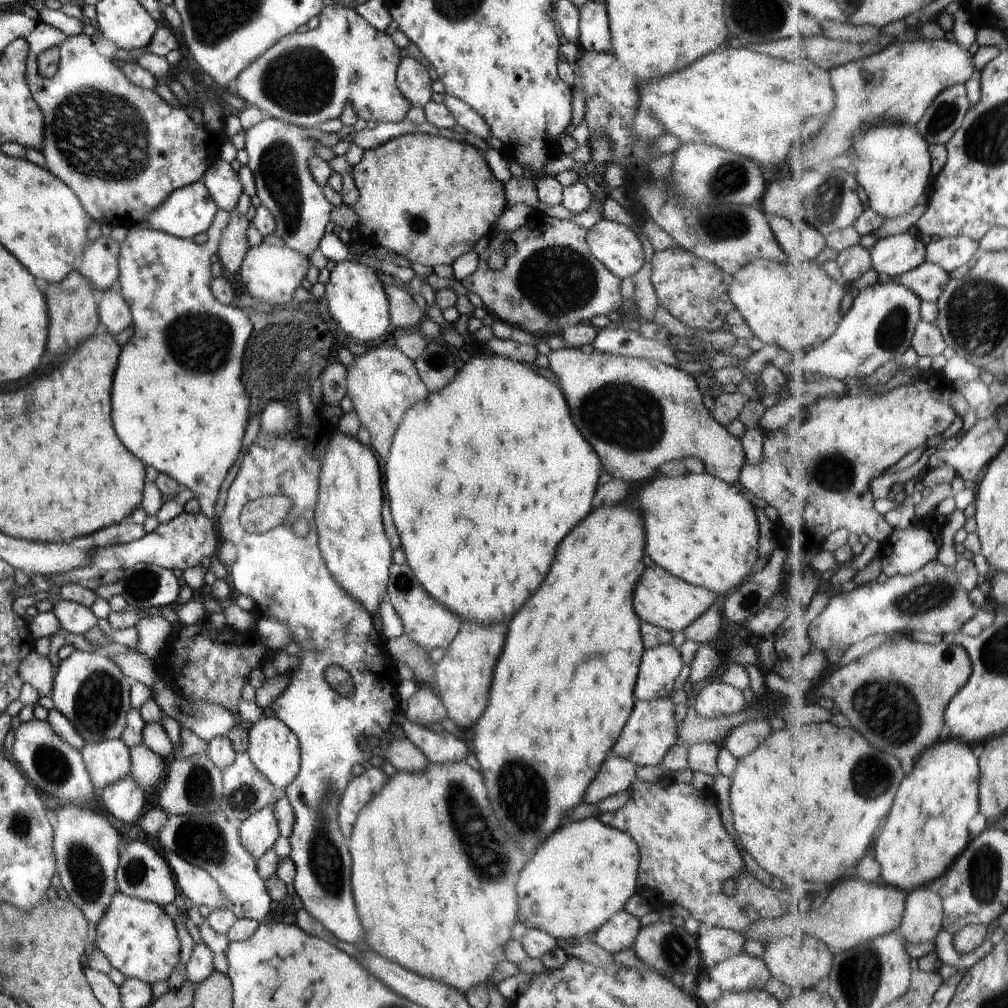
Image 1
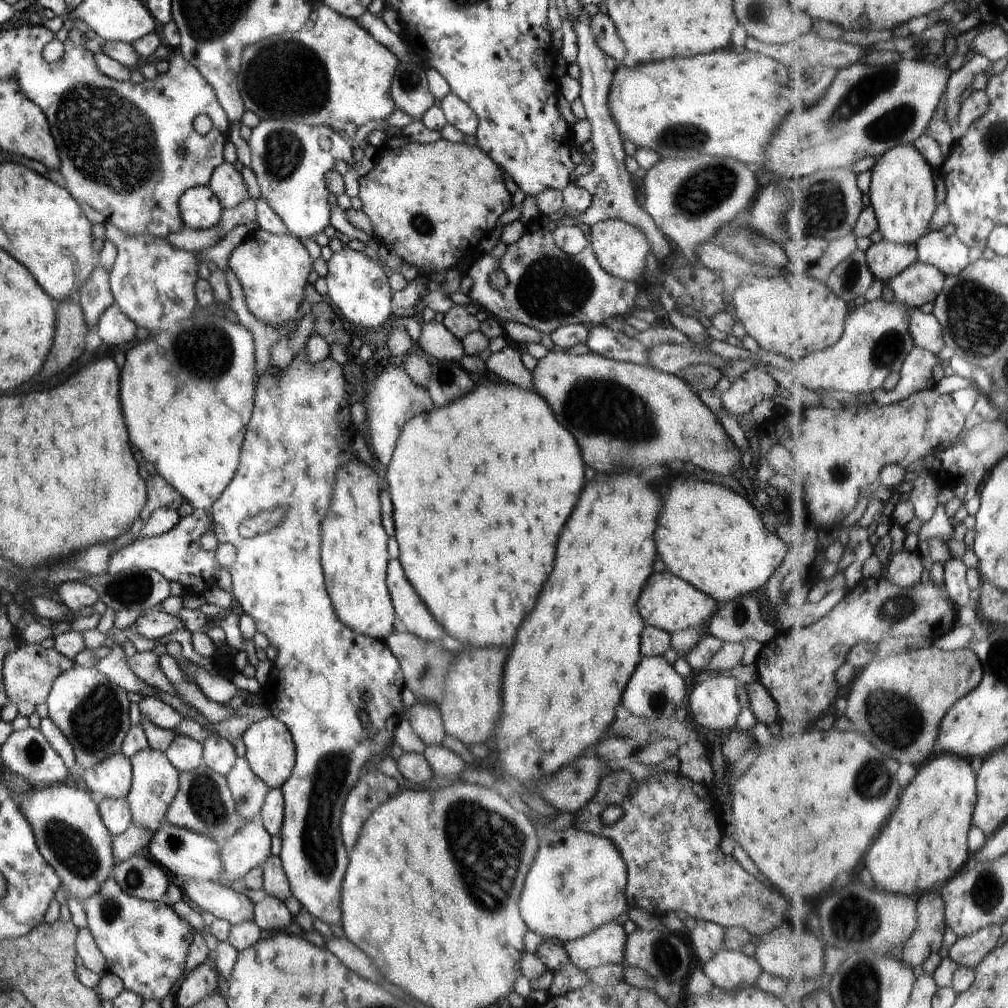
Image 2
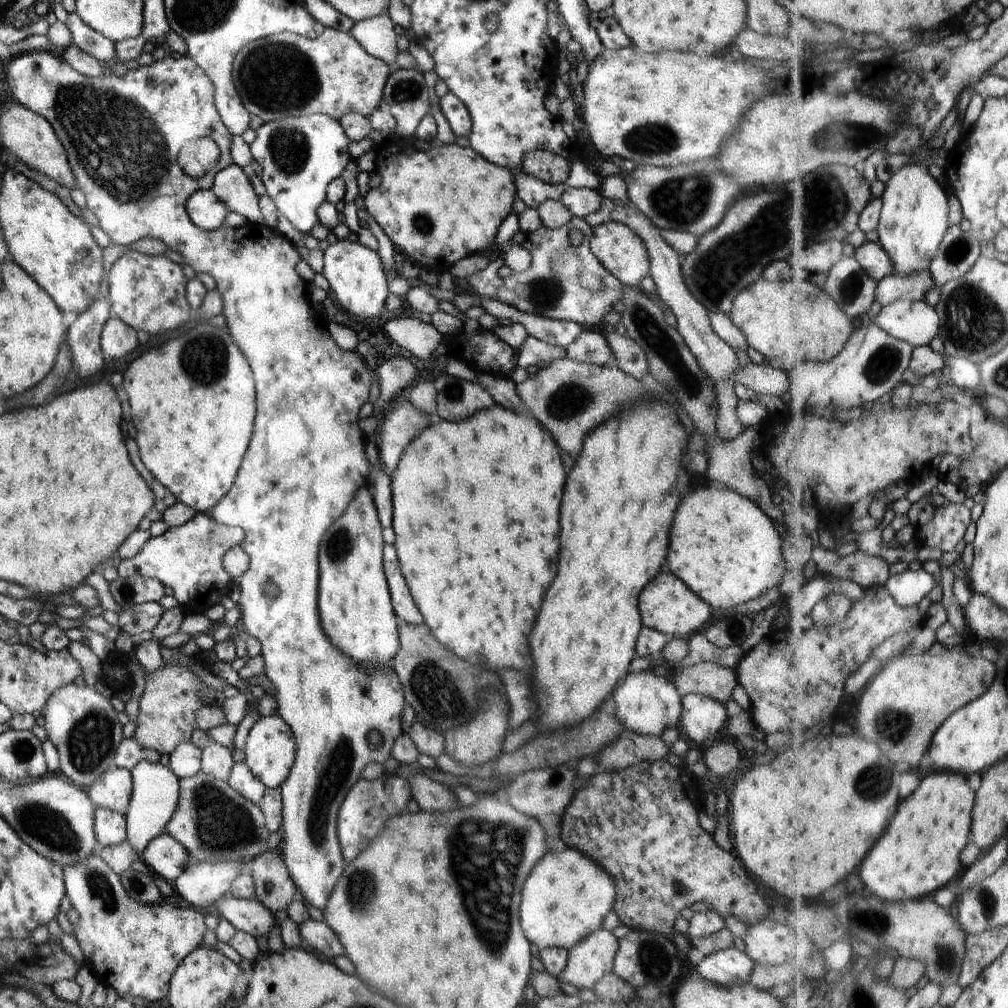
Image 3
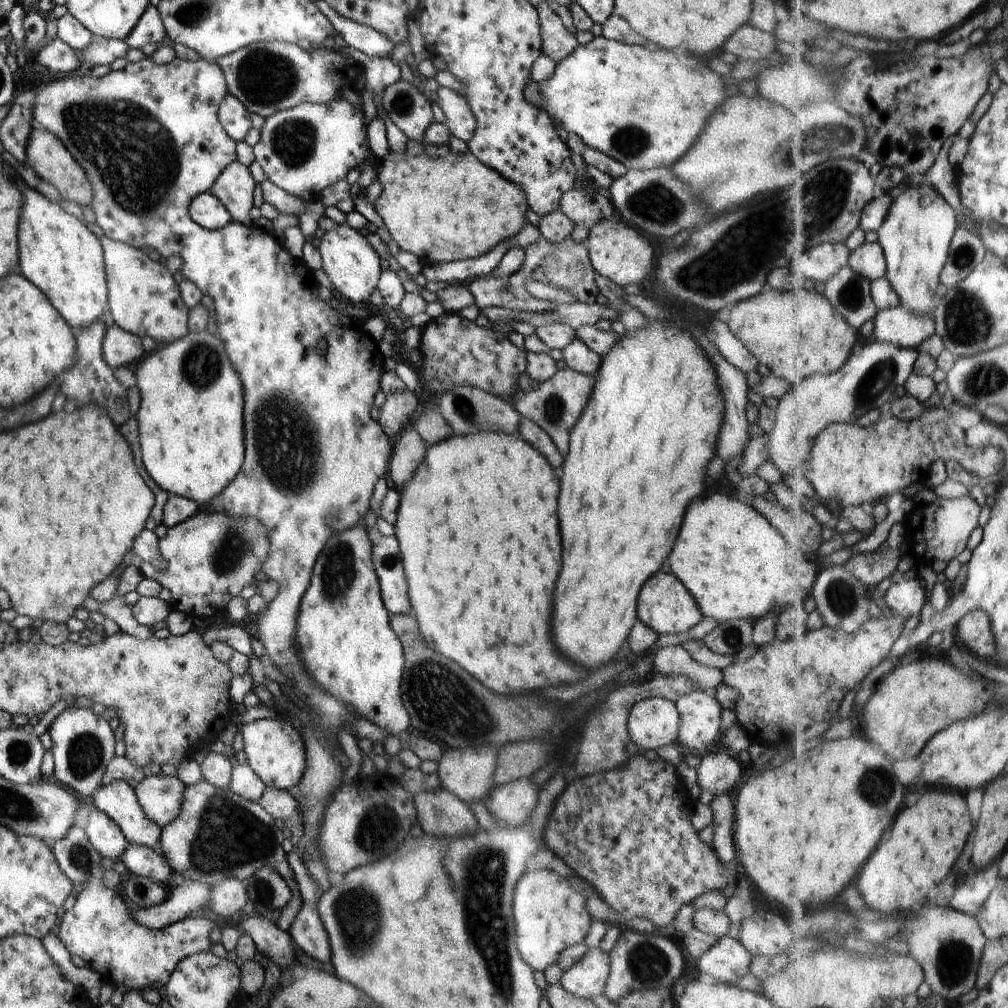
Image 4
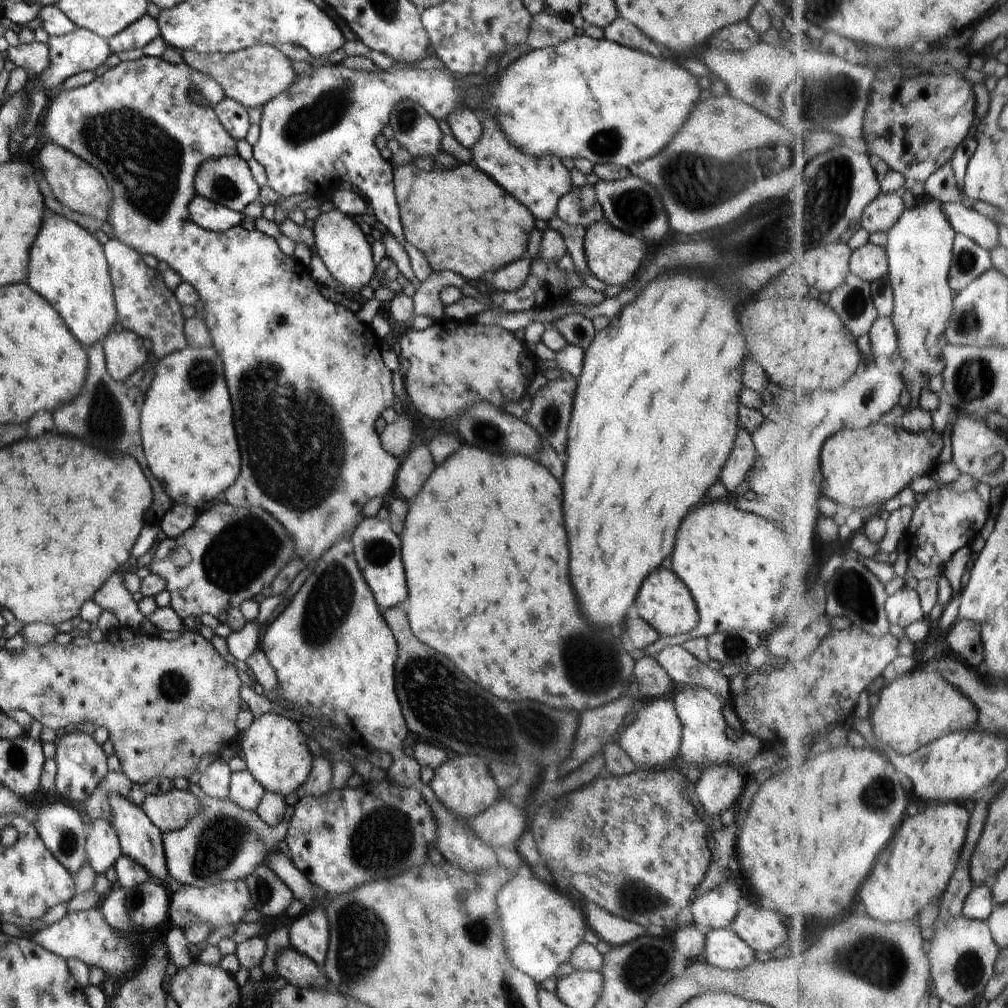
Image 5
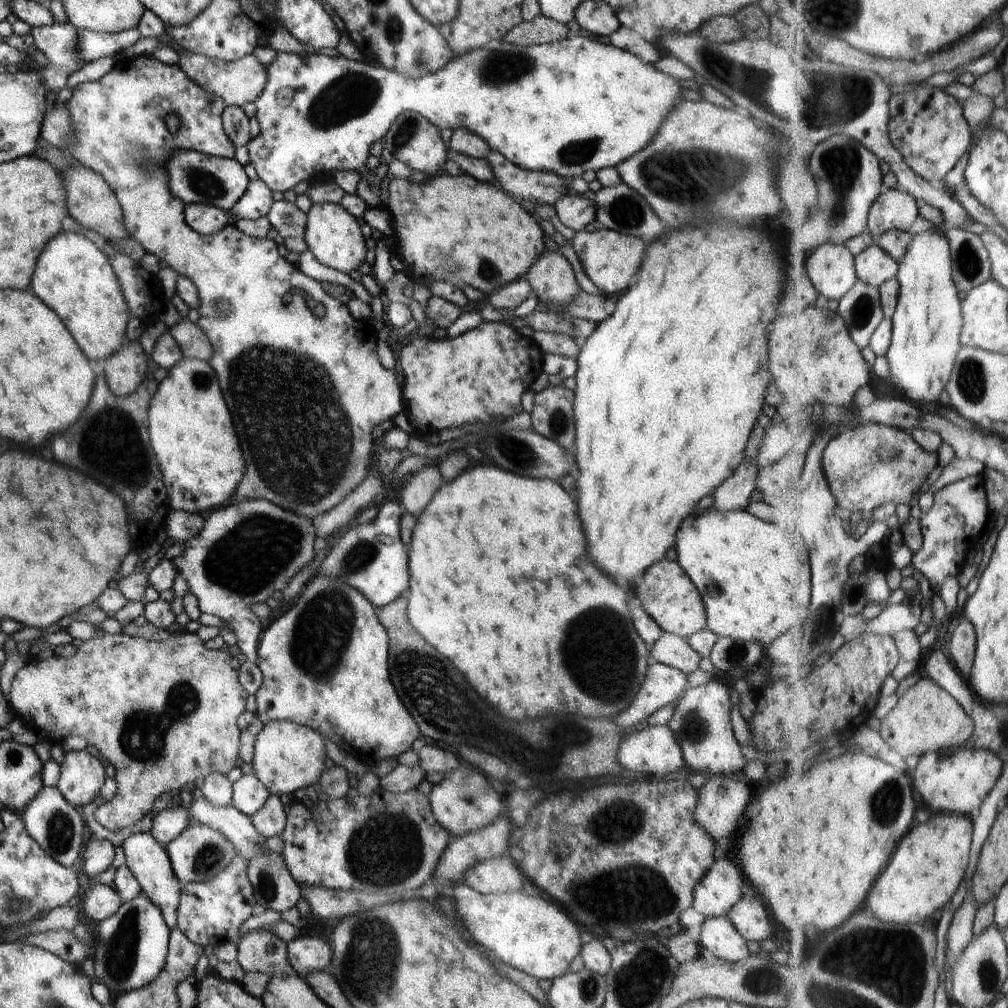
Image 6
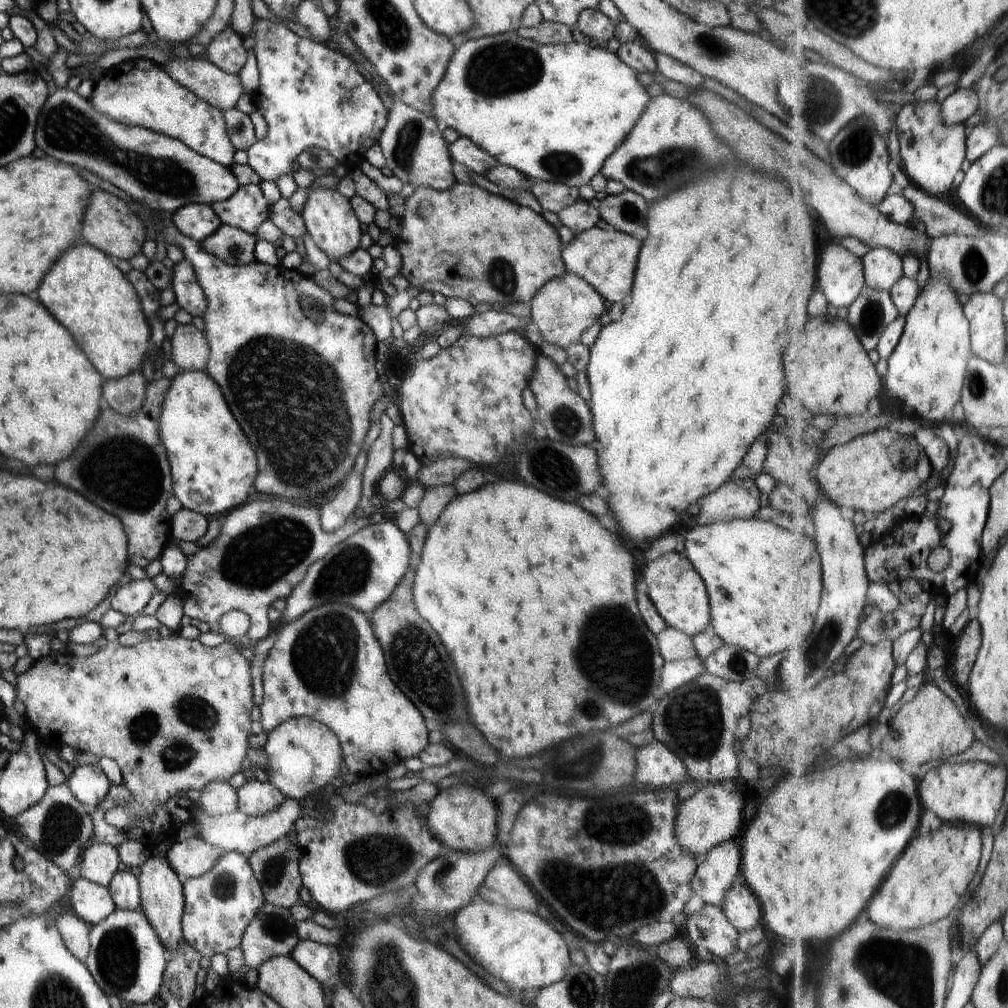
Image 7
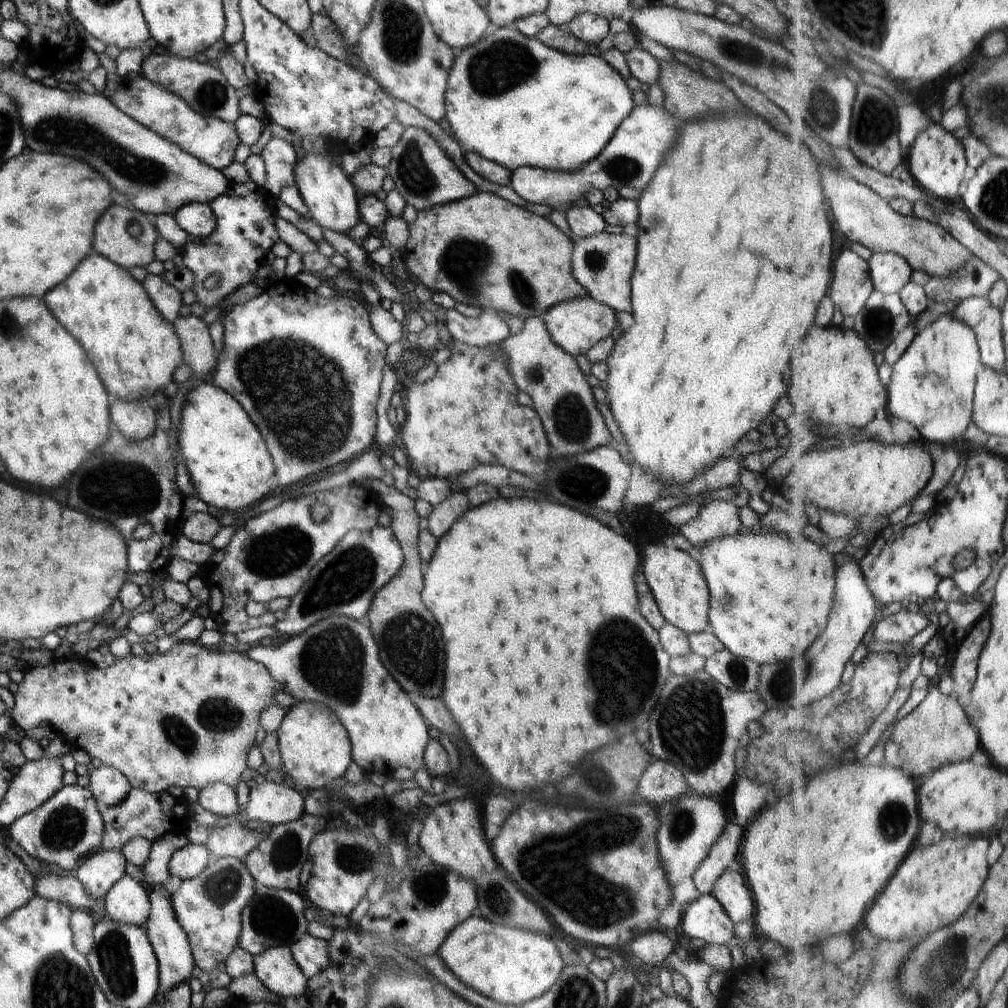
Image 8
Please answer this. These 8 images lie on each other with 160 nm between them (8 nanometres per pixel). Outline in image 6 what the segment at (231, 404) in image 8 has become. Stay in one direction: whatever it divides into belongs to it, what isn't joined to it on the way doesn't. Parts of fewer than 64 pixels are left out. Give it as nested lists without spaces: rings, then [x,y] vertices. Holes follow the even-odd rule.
[[[169,332],[158,339],[151,356],[158,366],[169,369],[150,402],[148,434],[164,474],[170,506],[206,515],[230,502],[244,476],[246,461],[236,429],[208,362],[184,359]]]

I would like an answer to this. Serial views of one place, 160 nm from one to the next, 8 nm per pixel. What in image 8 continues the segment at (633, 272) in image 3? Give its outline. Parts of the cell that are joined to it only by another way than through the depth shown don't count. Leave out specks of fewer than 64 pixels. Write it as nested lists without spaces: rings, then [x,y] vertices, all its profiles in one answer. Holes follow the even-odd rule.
[[[604,230],[592,236],[574,240],[571,256],[574,278],[594,300],[613,308],[615,312],[630,312],[632,310],[632,304],[630,304],[630,276],[632,276],[632,270],[634,270],[634,262],[636,262],[636,240],[632,238],[632,230],[619,235]]]

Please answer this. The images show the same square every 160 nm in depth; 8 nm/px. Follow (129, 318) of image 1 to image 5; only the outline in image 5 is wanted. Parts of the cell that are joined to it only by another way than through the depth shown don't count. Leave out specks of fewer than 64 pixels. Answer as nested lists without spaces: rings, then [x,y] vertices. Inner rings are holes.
[[[110,331],[101,345],[109,375],[119,383],[127,383],[131,374],[142,368],[148,360],[148,351],[143,347],[143,338],[132,331]]]

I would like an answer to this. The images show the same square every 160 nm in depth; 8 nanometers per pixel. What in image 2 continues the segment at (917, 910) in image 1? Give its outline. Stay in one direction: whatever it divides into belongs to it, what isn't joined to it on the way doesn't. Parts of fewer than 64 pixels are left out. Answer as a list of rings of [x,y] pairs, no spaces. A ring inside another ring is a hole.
[[[941,890],[926,893],[919,898],[921,927],[903,949],[901,960],[911,969],[924,966],[935,953],[944,951],[947,923],[947,904]]]

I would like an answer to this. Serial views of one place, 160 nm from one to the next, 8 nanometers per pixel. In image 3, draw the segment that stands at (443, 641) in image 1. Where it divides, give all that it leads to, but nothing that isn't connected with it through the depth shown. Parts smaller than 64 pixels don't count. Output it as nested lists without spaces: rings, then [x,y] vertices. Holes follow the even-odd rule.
[[[387,543],[383,550],[383,569],[389,585],[392,608],[398,619],[404,623],[421,625],[422,616],[420,616],[416,604],[412,602],[412,595],[406,590],[406,582],[402,578],[396,550],[394,550],[394,546]]]

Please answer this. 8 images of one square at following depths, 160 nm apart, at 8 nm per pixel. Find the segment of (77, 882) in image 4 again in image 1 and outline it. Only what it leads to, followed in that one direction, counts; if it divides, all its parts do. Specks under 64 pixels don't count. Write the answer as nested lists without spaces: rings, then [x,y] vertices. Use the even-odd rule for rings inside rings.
[[[120,891],[112,895],[105,915],[96,923],[95,941],[100,952],[106,956],[111,968],[122,972],[126,978],[135,978],[149,984],[164,982],[170,978],[180,960],[180,926],[176,924],[166,910],[152,901],[129,897]]]

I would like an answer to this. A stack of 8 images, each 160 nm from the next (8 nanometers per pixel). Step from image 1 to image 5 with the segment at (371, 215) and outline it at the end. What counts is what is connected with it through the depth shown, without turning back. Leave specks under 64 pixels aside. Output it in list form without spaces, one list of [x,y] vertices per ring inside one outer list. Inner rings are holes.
[[[412,163],[393,170],[393,185],[405,240],[424,254],[433,272],[452,270],[472,282],[480,280],[486,272],[494,273],[525,256],[536,219],[528,208],[480,169],[462,163],[450,170],[424,172]]]

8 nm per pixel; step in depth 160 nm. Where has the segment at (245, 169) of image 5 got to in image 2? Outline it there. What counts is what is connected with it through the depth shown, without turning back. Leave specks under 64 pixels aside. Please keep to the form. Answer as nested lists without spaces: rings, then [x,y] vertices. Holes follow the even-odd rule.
[[[226,161],[214,169],[209,187],[224,209],[236,208],[250,199],[241,172]]]

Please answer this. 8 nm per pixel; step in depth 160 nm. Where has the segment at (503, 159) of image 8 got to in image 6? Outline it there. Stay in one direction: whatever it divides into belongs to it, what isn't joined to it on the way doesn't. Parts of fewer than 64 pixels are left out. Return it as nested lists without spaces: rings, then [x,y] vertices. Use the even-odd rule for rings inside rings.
[[[579,34],[574,37],[554,41],[553,43],[542,43],[539,45],[522,46],[508,41],[492,40],[488,46],[483,46],[471,51],[465,55],[454,57],[445,67],[438,72],[427,74],[419,79],[407,79],[396,71],[386,67],[370,64],[365,60],[353,61],[345,58],[343,55],[335,57],[327,56],[310,49],[304,56],[294,52],[276,51],[276,58],[264,66],[267,73],[267,81],[264,90],[254,101],[256,106],[256,120],[260,132],[245,146],[249,152],[249,163],[256,170],[259,179],[266,183],[272,192],[284,192],[293,189],[296,184],[306,180],[311,185],[333,180],[333,172],[336,171],[354,171],[359,178],[369,179],[371,170],[366,170],[364,164],[370,155],[369,150],[373,142],[381,140],[388,132],[390,125],[396,120],[399,114],[404,111],[416,111],[435,124],[439,129],[450,128],[450,130],[466,129],[477,134],[492,151],[505,156],[512,164],[518,165],[527,171],[544,171],[557,174],[559,177],[566,178],[580,177],[586,170],[595,172],[615,167],[618,163],[626,160],[629,156],[641,151],[653,139],[654,134],[665,119],[666,113],[680,101],[680,88],[678,80],[661,73],[654,65],[642,62],[637,56],[616,48],[614,45],[605,45],[597,40],[582,37]]]

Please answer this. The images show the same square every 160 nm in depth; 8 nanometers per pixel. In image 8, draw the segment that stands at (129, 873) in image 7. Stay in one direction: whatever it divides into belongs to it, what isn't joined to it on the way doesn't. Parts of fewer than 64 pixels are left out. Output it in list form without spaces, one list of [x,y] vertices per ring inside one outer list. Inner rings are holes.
[[[125,874],[106,895],[103,908],[113,921],[147,927],[151,909],[149,890],[134,877]]]

